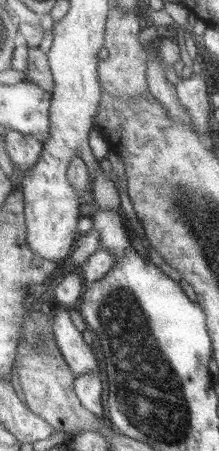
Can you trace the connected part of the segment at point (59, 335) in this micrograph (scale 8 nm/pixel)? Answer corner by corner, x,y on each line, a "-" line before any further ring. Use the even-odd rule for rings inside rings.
58,306
52,310
52,338
64,364
74,376
90,376
100,372
98,362
92,356
92,348
82,342
82,334
70,322
68,308

